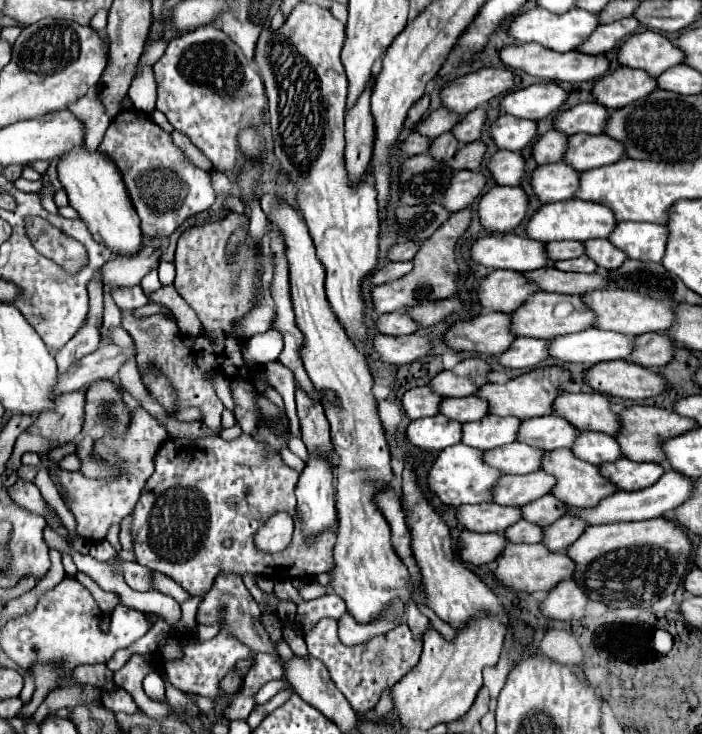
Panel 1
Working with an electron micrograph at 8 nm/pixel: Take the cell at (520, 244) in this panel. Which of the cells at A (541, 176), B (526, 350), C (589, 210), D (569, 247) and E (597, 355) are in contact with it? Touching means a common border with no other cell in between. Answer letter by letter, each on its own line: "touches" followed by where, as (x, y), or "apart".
A: apart
B: apart
C: touches (535, 239)
D: touches (546, 255)
E: apart

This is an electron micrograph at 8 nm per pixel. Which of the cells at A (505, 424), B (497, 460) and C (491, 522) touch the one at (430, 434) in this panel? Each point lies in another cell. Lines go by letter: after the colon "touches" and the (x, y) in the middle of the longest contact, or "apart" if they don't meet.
A: touches (461, 433)
B: apart
C: apart

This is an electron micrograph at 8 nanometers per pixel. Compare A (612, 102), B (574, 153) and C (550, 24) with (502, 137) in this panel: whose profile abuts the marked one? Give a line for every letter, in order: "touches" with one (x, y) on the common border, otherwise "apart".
A: apart
B: apart
C: apart

